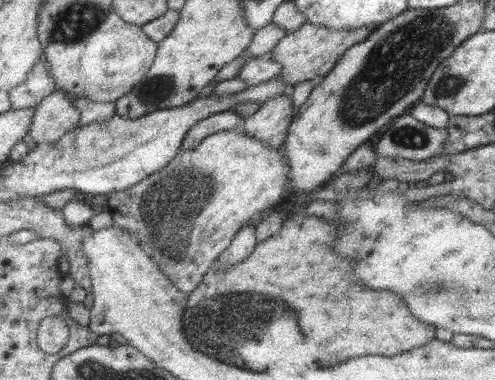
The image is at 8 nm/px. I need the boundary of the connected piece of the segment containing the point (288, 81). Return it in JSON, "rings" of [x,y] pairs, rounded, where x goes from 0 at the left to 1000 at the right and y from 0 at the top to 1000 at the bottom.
{"rings":[[[614,61],[614,68],[604,71],[598,82],[578,84],[578,92],[543,137],[545,158],[566,168],[566,182],[556,203],[564,203],[584,229],[622,208],[644,211],[671,182],[675,163],[691,150],[691,139],[699,129],[735,108],[745,87],[762,71],[723,71],[719,76],[671,82],[661,71]]]}

